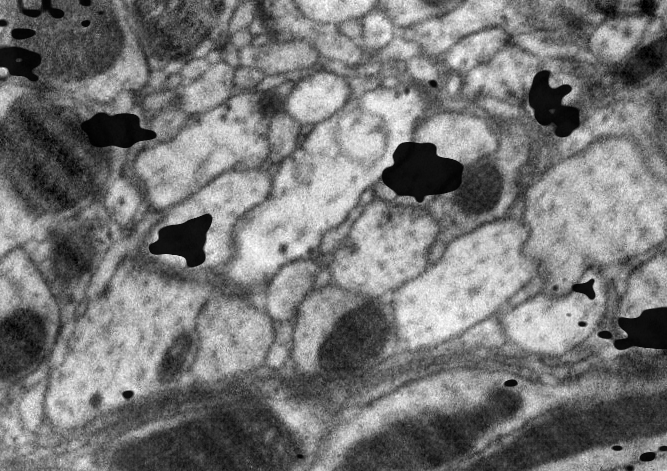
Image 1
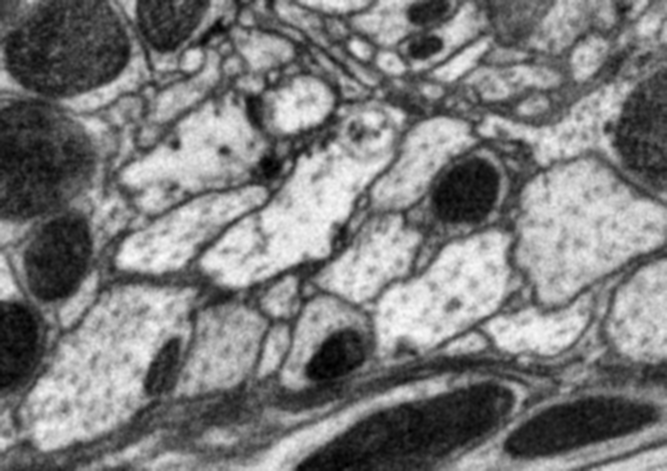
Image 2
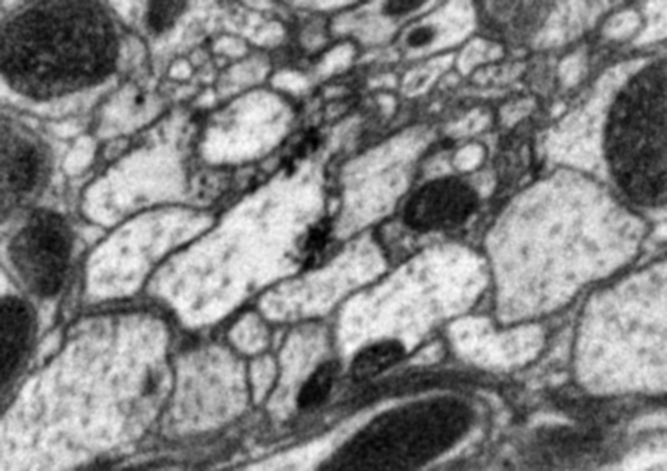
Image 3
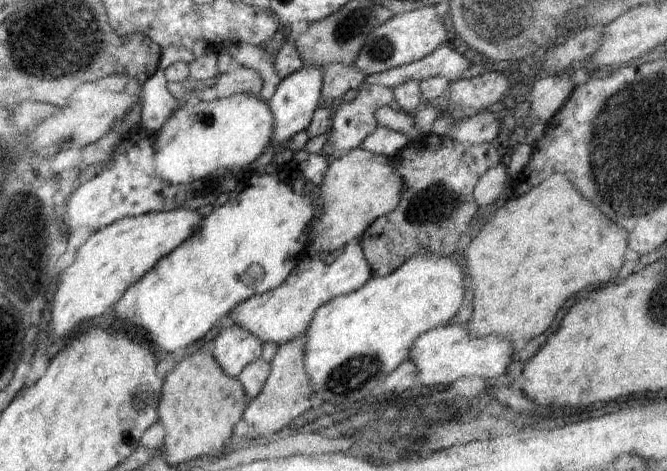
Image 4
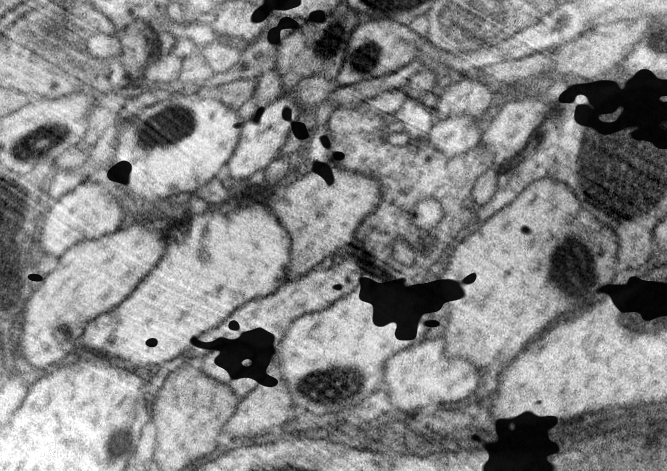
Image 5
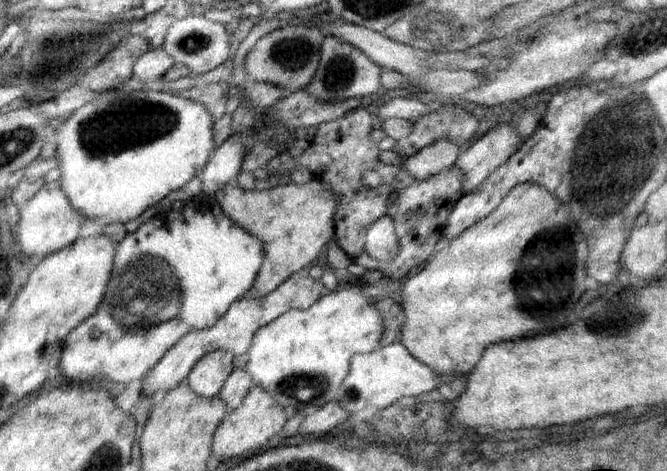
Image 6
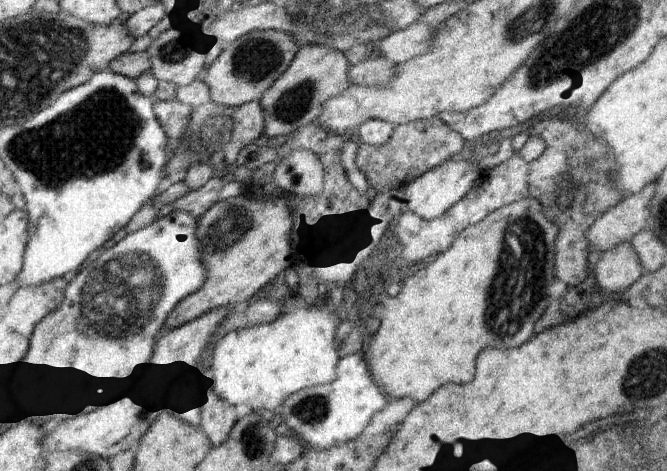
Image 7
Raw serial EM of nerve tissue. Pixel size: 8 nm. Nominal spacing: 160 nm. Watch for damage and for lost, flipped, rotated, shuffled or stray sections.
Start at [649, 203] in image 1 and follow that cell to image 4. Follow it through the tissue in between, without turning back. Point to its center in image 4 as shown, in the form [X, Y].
[539, 249]

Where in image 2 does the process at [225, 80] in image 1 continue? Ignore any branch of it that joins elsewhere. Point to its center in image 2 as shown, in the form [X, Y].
[170, 103]

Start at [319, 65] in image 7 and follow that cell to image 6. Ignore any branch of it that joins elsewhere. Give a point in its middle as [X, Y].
[344, 71]

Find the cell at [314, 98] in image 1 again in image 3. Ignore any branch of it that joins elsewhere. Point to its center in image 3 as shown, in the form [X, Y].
[250, 128]

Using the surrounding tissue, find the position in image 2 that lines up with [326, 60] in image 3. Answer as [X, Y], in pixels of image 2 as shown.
[323, 60]

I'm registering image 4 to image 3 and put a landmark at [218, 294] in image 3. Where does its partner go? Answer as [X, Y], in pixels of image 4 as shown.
[223, 291]

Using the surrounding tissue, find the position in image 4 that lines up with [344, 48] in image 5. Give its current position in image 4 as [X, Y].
[342, 47]

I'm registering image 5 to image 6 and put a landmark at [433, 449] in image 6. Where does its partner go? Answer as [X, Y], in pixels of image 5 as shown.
[437, 465]

